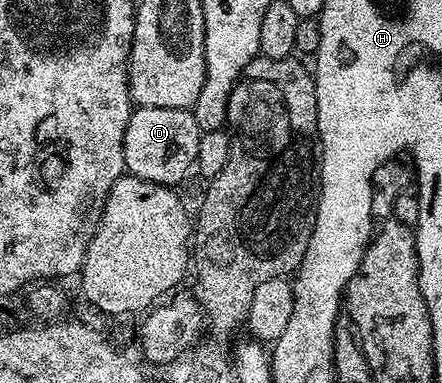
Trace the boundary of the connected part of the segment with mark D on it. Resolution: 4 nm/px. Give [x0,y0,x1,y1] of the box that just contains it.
[124,107,203,187]

